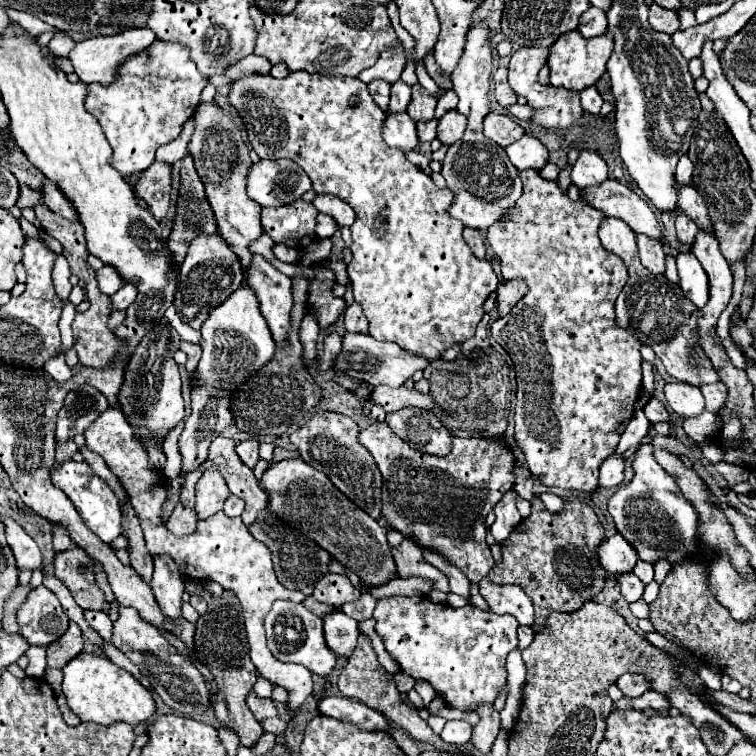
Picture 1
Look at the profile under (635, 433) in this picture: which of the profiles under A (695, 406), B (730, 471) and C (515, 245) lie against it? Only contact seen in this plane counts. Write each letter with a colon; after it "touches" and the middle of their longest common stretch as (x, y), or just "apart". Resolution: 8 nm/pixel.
A: apart
B: apart
C: touches (625, 430)

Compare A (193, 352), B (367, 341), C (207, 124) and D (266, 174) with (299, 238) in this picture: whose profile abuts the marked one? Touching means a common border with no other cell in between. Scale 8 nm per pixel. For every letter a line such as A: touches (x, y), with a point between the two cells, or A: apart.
A: apart
B: apart
C: touches (260, 220)
D: touches (282, 205)

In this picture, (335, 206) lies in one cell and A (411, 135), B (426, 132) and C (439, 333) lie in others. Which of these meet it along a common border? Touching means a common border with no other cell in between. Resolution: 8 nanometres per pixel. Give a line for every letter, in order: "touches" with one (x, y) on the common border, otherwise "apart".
A: apart
B: apart
C: touches (345, 203)

